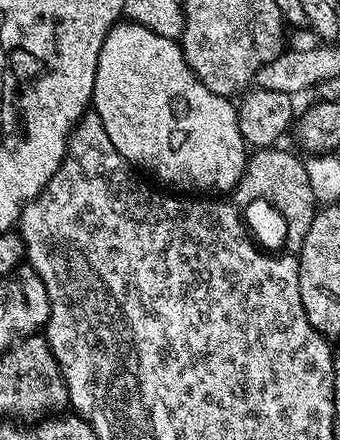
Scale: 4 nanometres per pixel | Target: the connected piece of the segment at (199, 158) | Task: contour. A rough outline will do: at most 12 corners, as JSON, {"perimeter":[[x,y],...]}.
{"perimeter":[[117,22],[90,106],[161,187],[228,196],[250,150],[177,39]]}

